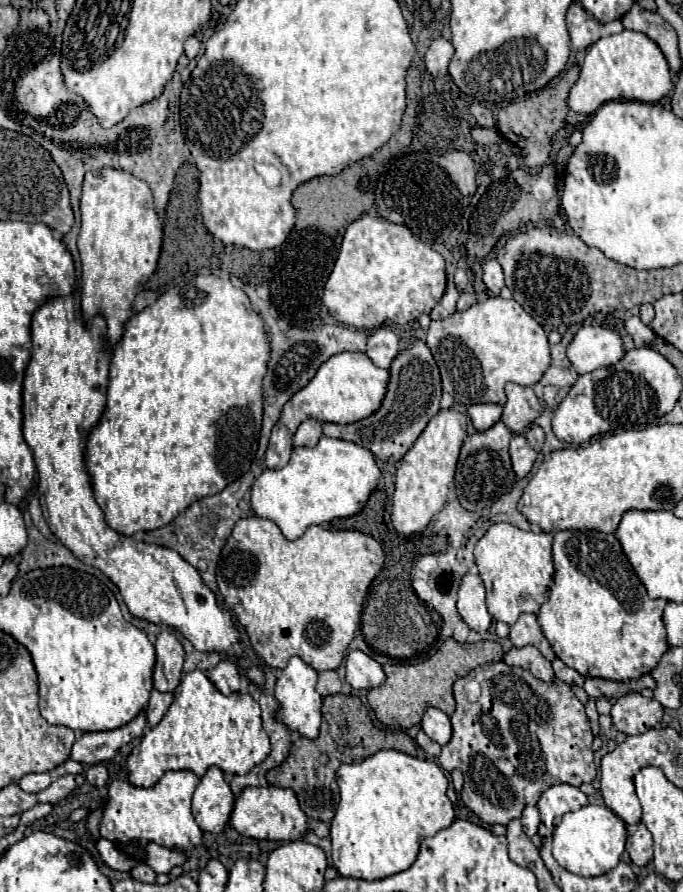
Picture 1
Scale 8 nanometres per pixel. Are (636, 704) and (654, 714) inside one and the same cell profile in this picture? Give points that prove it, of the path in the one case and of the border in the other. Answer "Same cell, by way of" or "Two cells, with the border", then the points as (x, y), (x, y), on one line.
Same cell, by way of (644, 706)

